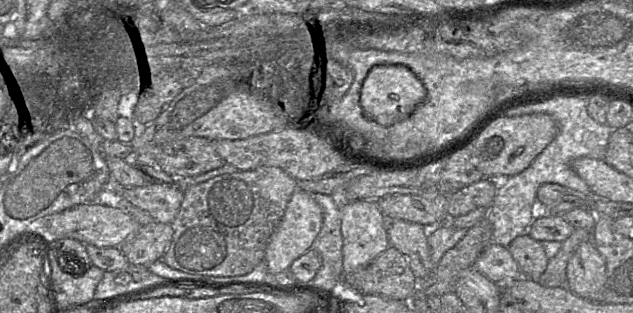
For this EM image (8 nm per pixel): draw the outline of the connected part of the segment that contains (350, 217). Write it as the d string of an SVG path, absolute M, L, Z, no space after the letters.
M356 200L340 208L343 237L343 274L352 273L369 264L390 245L385 225L385 216L377 200Z

